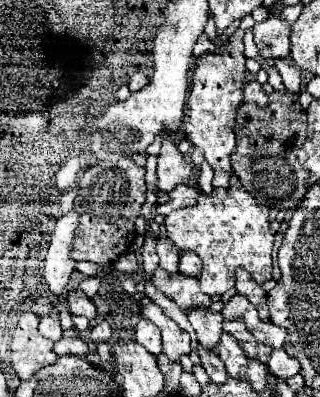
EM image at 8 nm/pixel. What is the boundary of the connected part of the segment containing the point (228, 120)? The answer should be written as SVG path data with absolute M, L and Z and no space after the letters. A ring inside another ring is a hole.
M252 16L242 18L240 28L230 36L228 48L224 52L206 52L196 60L192 78L190 78L190 88L188 88L188 102L184 106L184 132L186 138L204 152L206 162L214 168L214 188L228 188L228 180L232 176L232 166L230 166L230 154L236 148L236 138L234 138L234 120L236 120L236 110L242 104L242 88L246 84L246 56L244 56L244 44L242 36L248 28L254 26Z

